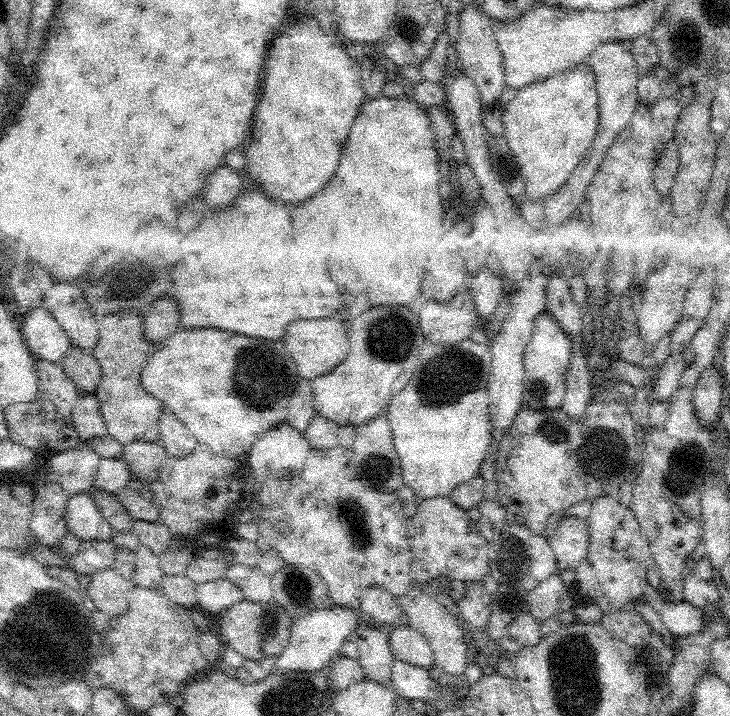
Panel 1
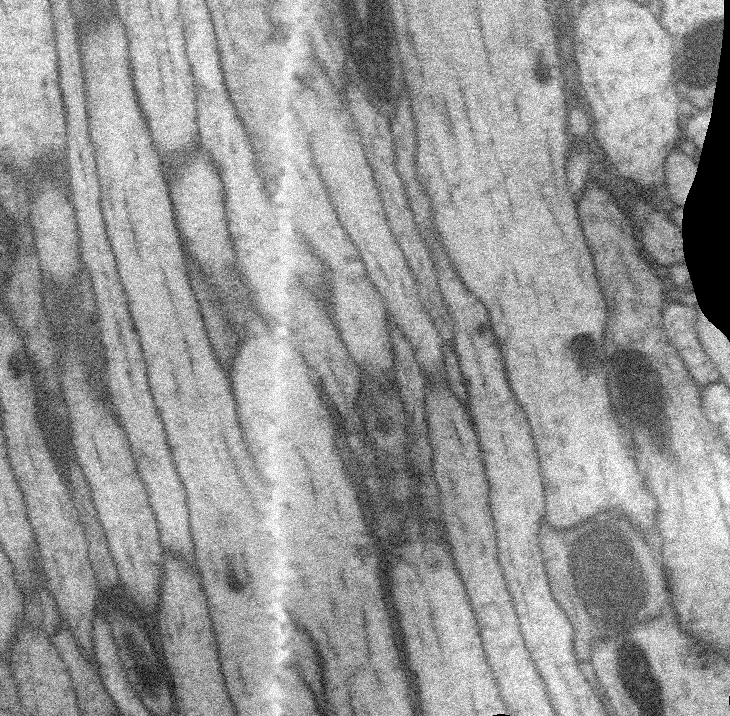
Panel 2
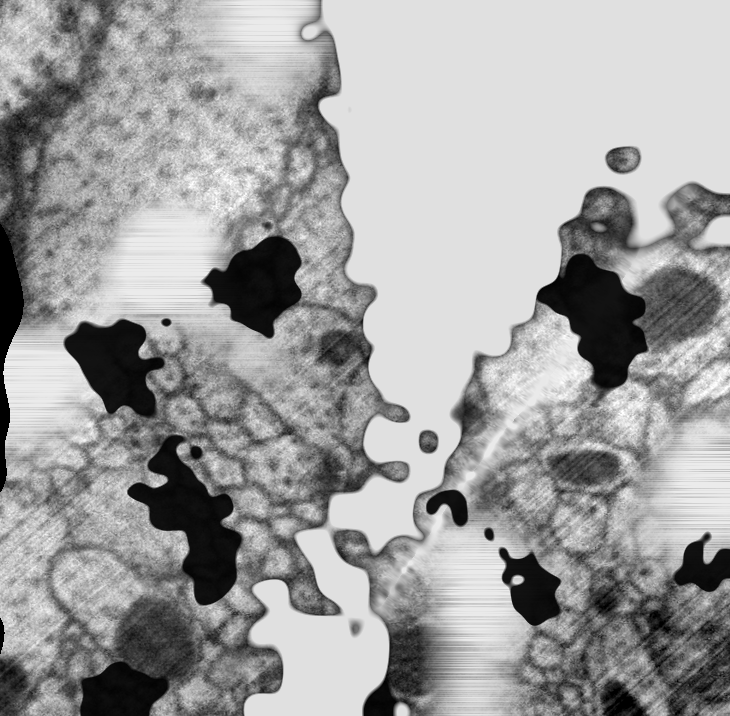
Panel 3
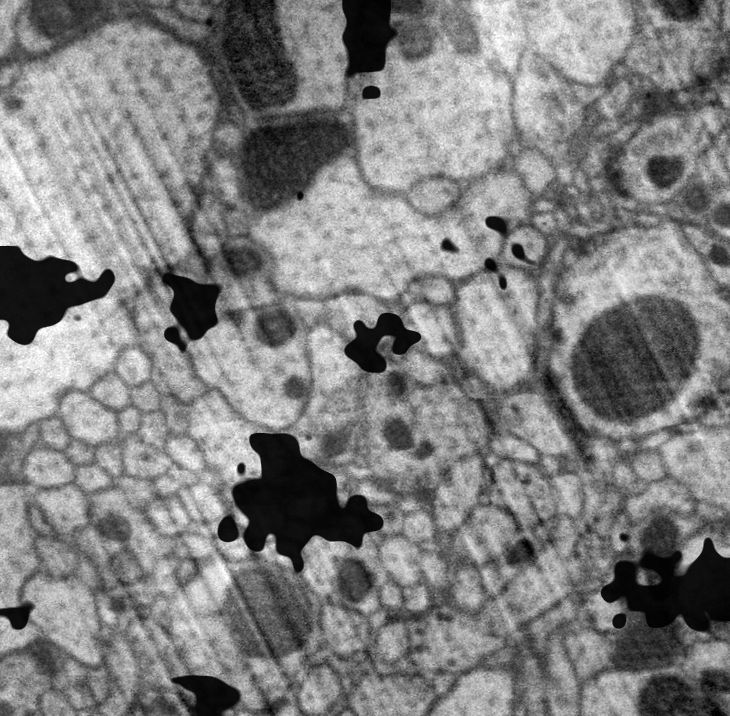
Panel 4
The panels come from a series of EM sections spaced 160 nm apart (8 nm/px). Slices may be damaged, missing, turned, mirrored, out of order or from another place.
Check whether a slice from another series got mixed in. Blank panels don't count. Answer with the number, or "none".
2

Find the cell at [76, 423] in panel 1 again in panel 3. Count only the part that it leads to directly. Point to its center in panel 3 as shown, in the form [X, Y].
[183, 414]

